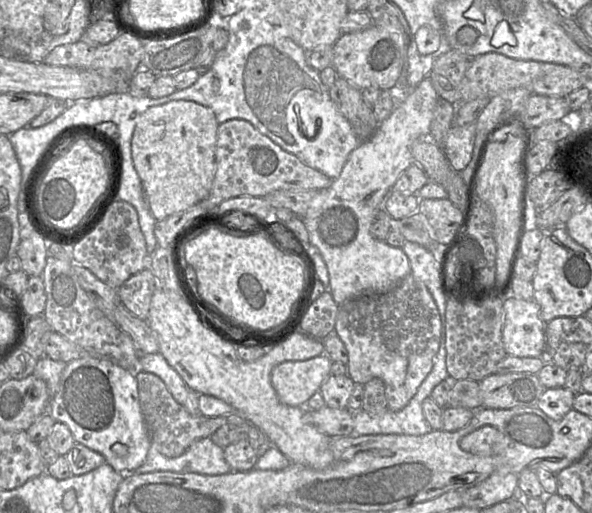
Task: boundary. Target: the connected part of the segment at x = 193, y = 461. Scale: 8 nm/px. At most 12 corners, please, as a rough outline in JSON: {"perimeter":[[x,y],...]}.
{"perimeter":[[210,437],[168,458],[151,444],[133,473],[222,475],[231,467]]}

